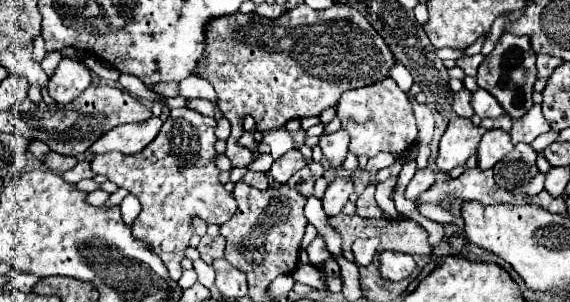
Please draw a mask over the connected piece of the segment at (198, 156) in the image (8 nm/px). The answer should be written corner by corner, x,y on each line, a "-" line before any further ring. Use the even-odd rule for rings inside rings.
172,109
164,121
158,137
136,155
104,153
92,159
92,171
106,175
118,187
128,189
138,197
142,211
132,223
132,237
150,247
166,265
170,279
178,281
182,275
180,261
188,247
192,231
192,219
200,217
206,225
222,225
236,213
236,201
232,193
218,181
216,167
216,121
204,117
192,109

